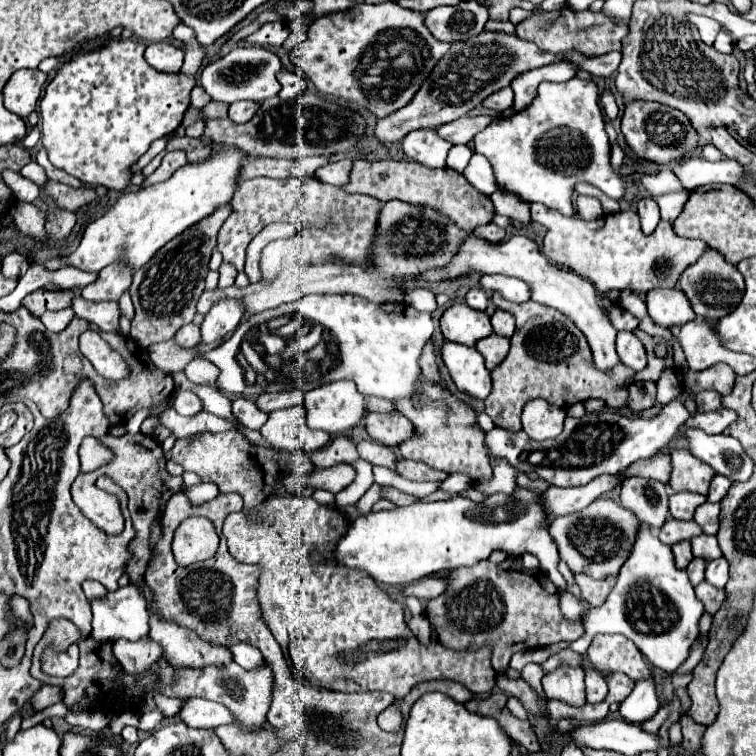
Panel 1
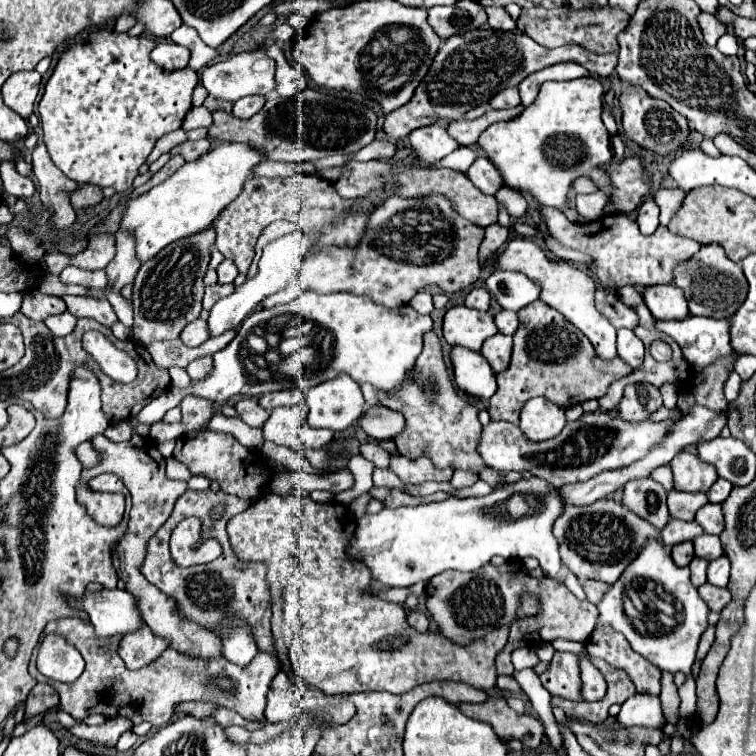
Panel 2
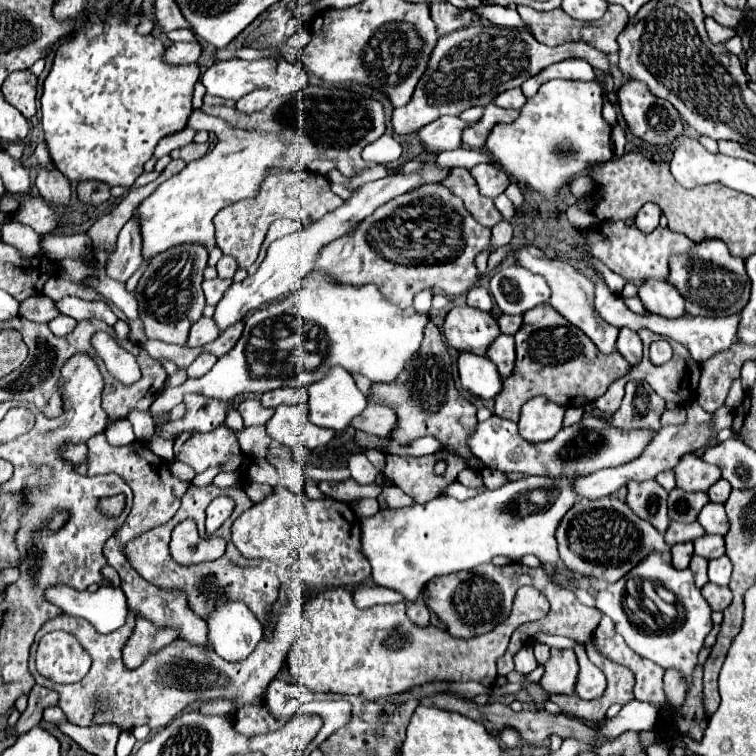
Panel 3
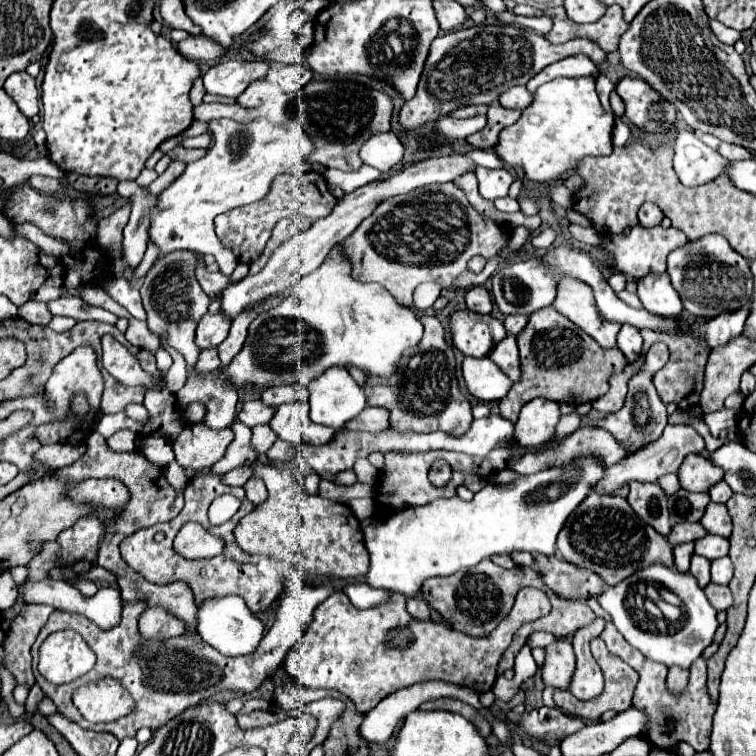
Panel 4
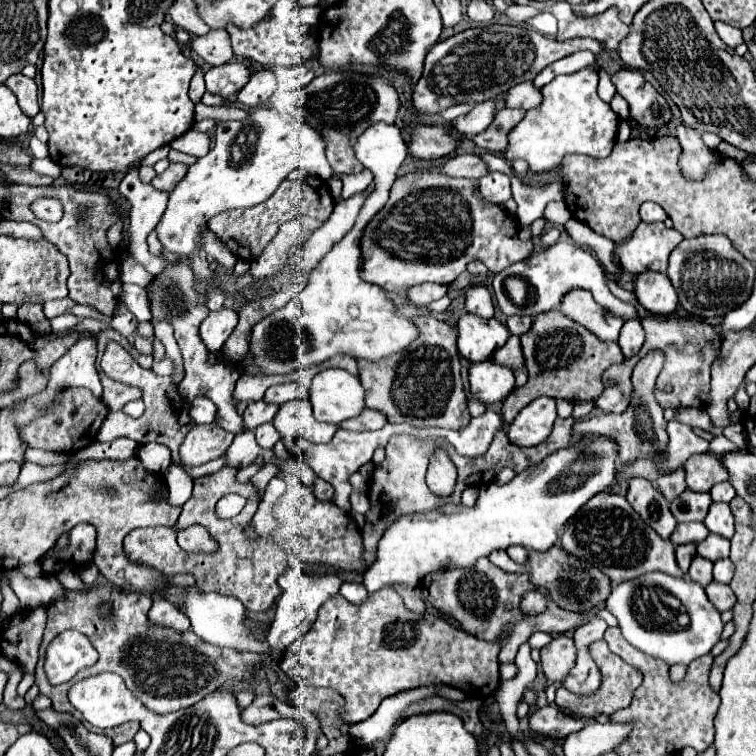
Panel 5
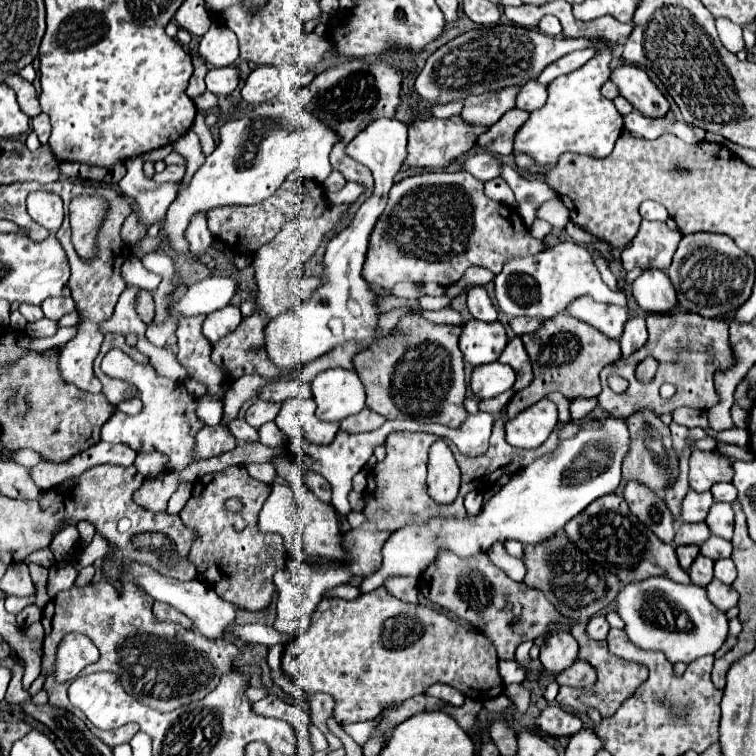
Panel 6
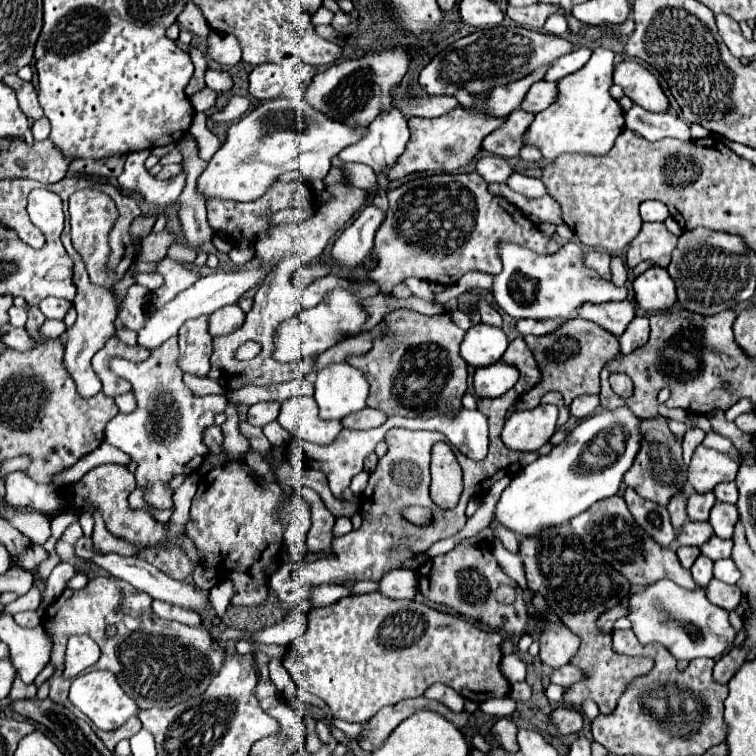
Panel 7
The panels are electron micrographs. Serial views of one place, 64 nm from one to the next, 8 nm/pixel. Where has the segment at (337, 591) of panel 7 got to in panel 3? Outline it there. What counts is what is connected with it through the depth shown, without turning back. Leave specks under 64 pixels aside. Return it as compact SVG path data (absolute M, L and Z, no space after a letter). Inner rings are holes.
M374 586L374 588L358 588L354 592L354 602L358 604L358 608L366 608L366 606L374 606L374 604L390 604L390 602L402 602L404 598L400 596L400 592L396 590L388 590L382 586Z

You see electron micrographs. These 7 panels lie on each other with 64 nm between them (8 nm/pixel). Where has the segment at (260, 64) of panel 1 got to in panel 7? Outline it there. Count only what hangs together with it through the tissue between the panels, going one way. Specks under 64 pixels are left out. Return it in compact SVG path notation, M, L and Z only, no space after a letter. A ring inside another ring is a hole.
M208 70L206 72L206 86L214 92L228 92L232 90L232 74L228 70Z

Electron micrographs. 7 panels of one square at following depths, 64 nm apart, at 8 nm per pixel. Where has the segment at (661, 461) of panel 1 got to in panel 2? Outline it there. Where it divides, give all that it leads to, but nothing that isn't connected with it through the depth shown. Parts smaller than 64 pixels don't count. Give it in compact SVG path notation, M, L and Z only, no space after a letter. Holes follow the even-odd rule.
M658 466L658 468L654 468L652 474L650 474L650 478L656 480L656 482L660 482L668 492L674 488L672 486L672 470L670 470L670 466Z

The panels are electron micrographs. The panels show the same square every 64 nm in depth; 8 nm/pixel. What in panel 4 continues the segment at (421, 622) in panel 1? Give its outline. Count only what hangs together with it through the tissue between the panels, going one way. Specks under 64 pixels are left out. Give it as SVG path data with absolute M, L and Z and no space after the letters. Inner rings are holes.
M420 596L408 598L406 606L408 606L408 614L412 618L416 618L416 620L428 620L430 618L430 608L428 608L428 604L426 604L424 598L420 598Z

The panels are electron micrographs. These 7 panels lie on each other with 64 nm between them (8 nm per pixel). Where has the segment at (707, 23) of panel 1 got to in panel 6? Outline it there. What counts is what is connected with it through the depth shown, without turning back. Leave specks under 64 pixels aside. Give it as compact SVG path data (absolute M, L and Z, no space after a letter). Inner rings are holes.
M718 18L716 20L716 28L720 34L722 44L730 50L730 52L738 52L744 48L744 40L742 40L742 28L738 24L732 24L728 18Z

